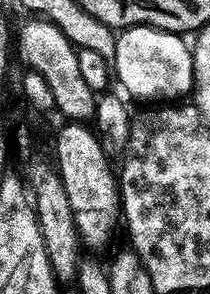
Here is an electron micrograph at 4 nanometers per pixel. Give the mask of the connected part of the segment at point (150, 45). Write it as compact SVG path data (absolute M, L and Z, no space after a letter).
M131 26L128 30L121 30L116 36L116 56L114 59L114 78L124 85L123 93L125 95L133 94L136 98L164 98L160 100L180 100L183 94L191 95L194 90L194 79L192 77L192 51L190 49L189 43L181 35L171 34L165 30L159 30L153 26Z

